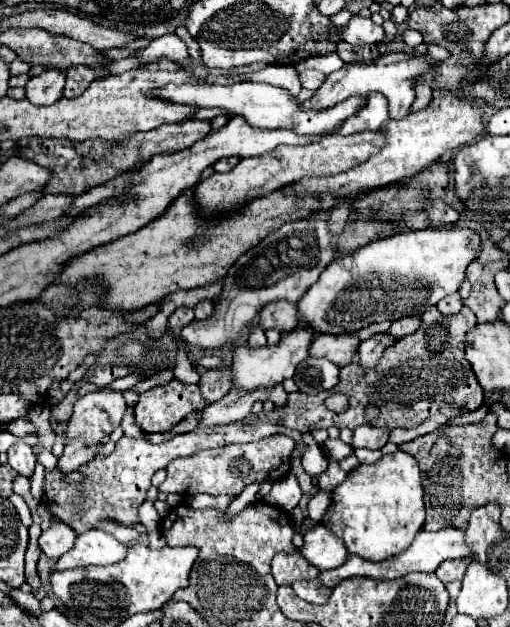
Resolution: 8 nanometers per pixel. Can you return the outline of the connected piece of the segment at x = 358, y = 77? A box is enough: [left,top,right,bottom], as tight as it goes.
[305,54,431,120]

